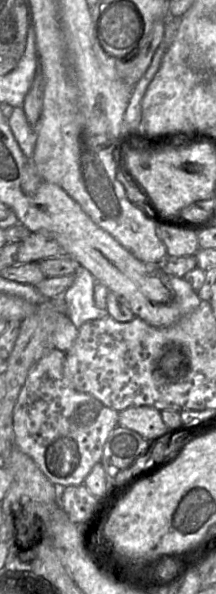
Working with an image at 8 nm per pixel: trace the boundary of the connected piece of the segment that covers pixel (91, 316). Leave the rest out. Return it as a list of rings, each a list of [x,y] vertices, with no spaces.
[[[79,266],[74,274],[74,282],[63,294],[65,313],[78,329],[88,321],[108,316],[107,311],[99,309],[94,301],[94,289],[97,284],[93,275]]]

